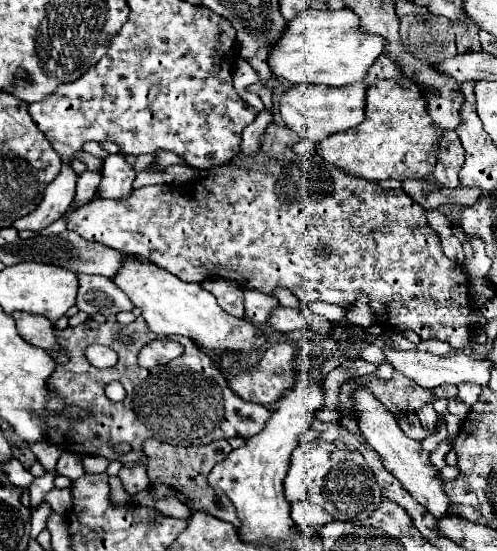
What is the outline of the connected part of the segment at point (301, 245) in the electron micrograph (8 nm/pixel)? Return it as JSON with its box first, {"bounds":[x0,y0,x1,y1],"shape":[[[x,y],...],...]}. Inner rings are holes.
{"bounds":[67,122,471,350],"shape":[[[273,122],[267,132],[265,138],[261,142],[261,152],[251,156],[251,158],[233,158],[233,162],[229,162],[227,166],[219,166],[213,168],[213,176],[205,178],[205,180],[195,180],[189,184],[181,184],[181,186],[145,186],[139,188],[135,192],[131,192],[131,196],[123,202],[115,202],[115,200],[93,200],[77,210],[73,210],[67,216],[67,230],[81,234],[81,238],[85,240],[93,240],[99,242],[103,246],[109,246],[113,250],[125,252],[125,254],[135,254],[139,258],[147,258],[151,262],[155,262],[157,266],[169,270],[171,274],[179,276],[181,280],[187,282],[203,282],[207,278],[227,278],[227,280],[235,280],[239,282],[243,288],[255,288],[261,290],[265,294],[271,294],[273,288],[277,286],[285,286],[291,288],[301,302],[315,302],[315,300],[323,300],[341,308],[351,308],[359,296],[359,292],[363,290],[369,296],[369,306],[377,316],[377,322],[385,328],[385,330],[413,330],[421,336],[421,340],[443,340],[447,342],[453,350],[463,350],[469,344],[471,338],[471,328],[469,328],[469,314],[471,314],[471,306],[469,306],[469,278],[465,276],[463,268],[455,262],[451,262],[449,258],[443,256],[441,244],[439,244],[439,236],[437,232],[427,224],[425,218],[425,210],[423,206],[419,206],[417,202],[413,202],[407,194],[403,194],[403,190],[383,190],[379,188],[375,182],[363,180],[363,178],[355,178],[345,174],[343,170],[331,166],[329,162],[325,162],[323,158],[319,158],[317,154],[313,156],[299,156],[295,152],[291,152],[291,144],[299,142],[299,134],[293,134],[293,130],[289,130],[283,124]],[[317,246],[329,246],[331,254],[329,256],[317,256],[315,248]]]}

